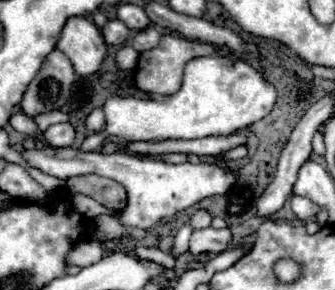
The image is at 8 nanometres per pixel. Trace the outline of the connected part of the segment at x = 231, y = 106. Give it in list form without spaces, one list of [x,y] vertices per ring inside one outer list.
[[[207,56],[207,58],[195,58],[185,66],[183,86],[179,92],[165,100],[139,100],[139,98],[121,98],[113,96],[105,102],[105,132],[109,136],[119,136],[127,142],[131,140],[193,140],[193,138],[205,138],[215,134],[231,134],[239,128],[251,126],[253,122],[265,118],[273,106],[275,106],[277,92],[275,88],[263,78],[261,72],[257,72],[251,64],[245,60],[233,60],[229,56]]]

